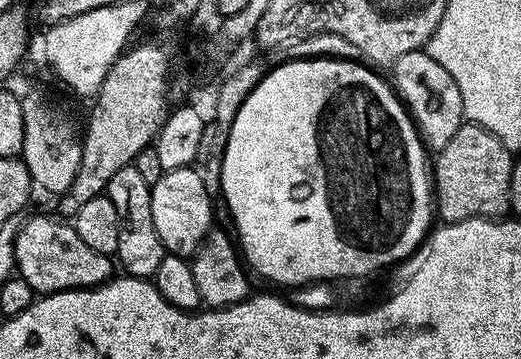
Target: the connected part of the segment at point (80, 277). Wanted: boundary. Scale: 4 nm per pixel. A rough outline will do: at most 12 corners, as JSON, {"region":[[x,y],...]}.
{"region":[[36,215],[16,271],[37,296],[98,287],[113,260],[71,222]]}

